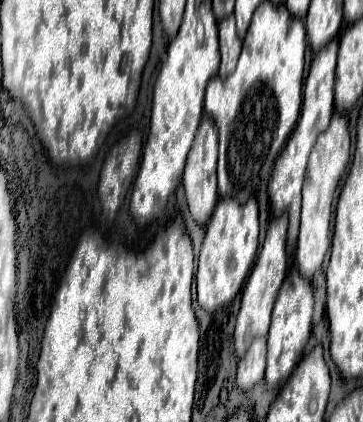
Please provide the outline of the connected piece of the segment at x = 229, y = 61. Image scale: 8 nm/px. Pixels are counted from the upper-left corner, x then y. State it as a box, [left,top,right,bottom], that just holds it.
[220,16,242,78]

